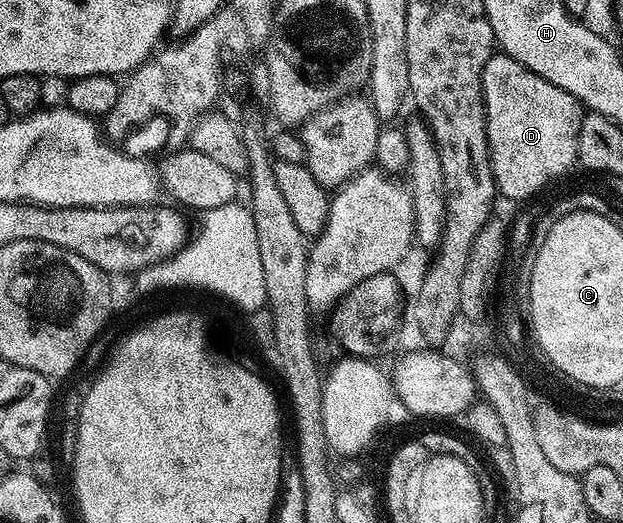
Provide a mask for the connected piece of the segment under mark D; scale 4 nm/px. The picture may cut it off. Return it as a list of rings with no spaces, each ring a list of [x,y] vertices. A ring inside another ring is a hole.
[[[495,53],[483,67],[483,106],[486,110],[487,145],[490,155],[492,177],[502,198],[532,198],[534,191],[539,191],[550,179],[563,175],[577,163],[577,139],[581,121],[585,114],[582,103],[557,89],[545,77],[537,77],[525,65],[513,57]]]

